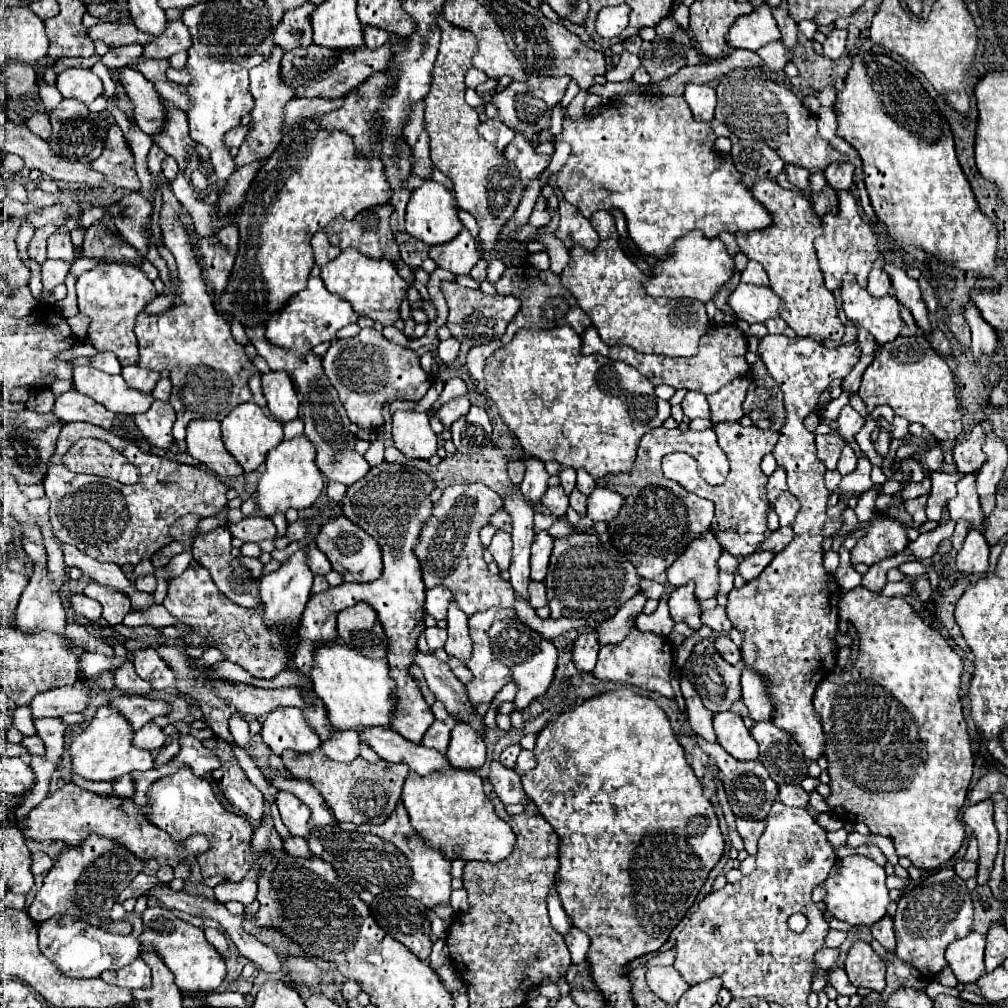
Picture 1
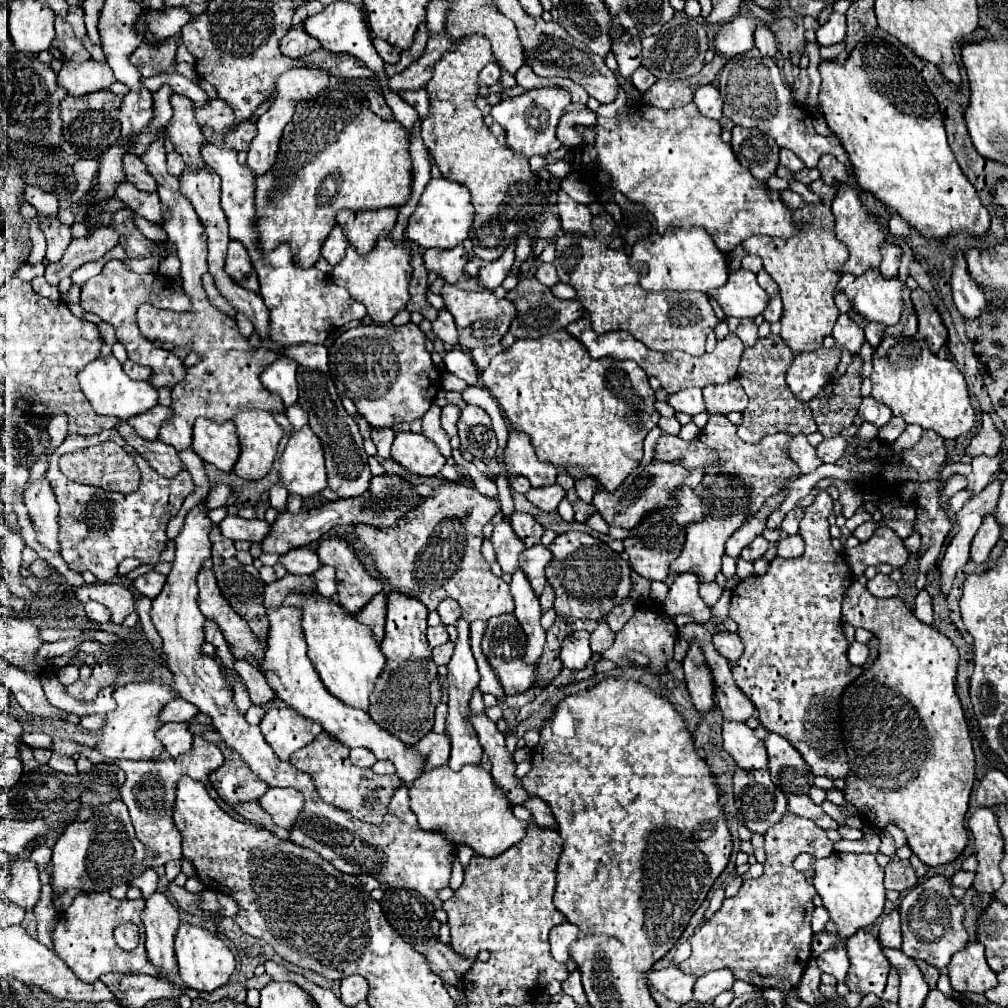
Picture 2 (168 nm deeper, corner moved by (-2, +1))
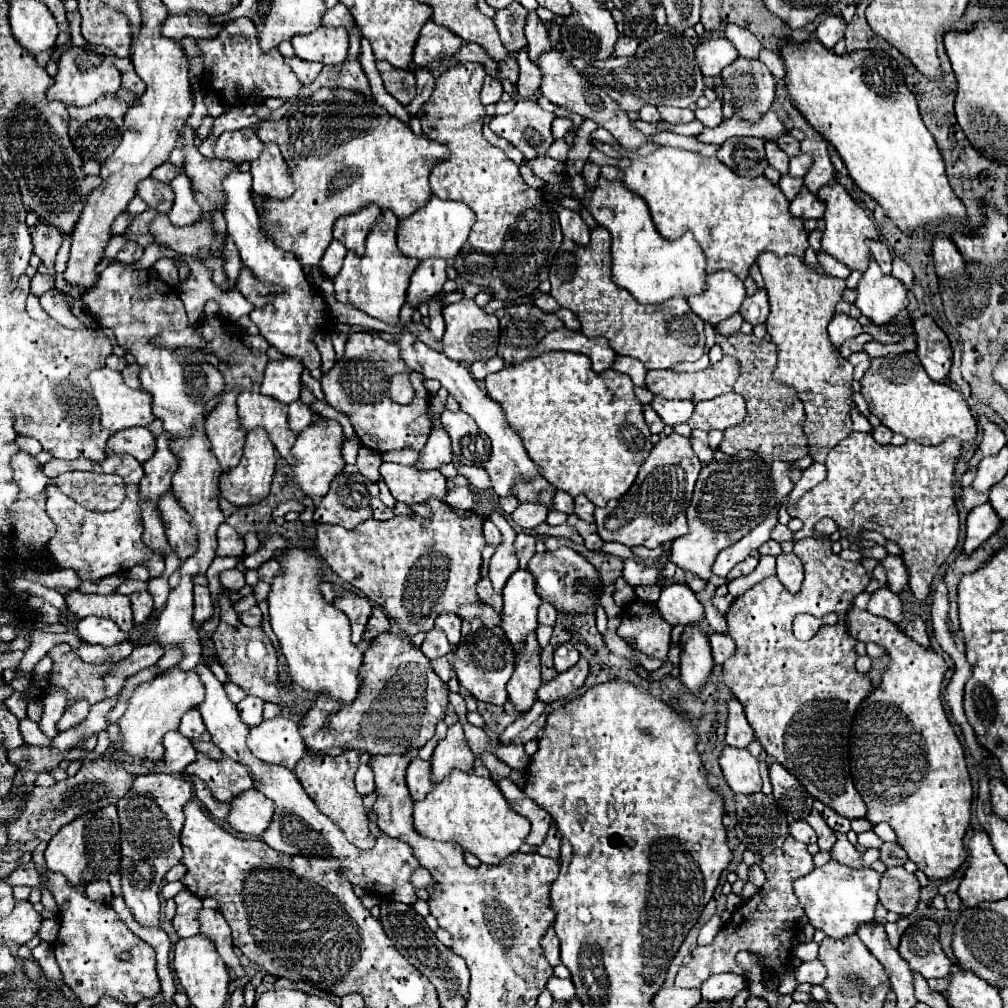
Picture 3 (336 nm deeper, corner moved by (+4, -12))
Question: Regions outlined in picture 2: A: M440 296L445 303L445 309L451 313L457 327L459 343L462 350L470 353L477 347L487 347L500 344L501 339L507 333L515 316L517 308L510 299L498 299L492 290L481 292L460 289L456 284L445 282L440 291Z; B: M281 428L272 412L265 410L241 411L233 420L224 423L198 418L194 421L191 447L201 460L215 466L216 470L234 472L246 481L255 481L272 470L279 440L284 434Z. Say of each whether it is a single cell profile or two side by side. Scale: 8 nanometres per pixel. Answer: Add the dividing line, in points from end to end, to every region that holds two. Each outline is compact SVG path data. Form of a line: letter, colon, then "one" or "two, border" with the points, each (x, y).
A: one
B: two, border (233, 420), (232, 423), (239, 446), (238, 458), (233, 465), (234, 471)

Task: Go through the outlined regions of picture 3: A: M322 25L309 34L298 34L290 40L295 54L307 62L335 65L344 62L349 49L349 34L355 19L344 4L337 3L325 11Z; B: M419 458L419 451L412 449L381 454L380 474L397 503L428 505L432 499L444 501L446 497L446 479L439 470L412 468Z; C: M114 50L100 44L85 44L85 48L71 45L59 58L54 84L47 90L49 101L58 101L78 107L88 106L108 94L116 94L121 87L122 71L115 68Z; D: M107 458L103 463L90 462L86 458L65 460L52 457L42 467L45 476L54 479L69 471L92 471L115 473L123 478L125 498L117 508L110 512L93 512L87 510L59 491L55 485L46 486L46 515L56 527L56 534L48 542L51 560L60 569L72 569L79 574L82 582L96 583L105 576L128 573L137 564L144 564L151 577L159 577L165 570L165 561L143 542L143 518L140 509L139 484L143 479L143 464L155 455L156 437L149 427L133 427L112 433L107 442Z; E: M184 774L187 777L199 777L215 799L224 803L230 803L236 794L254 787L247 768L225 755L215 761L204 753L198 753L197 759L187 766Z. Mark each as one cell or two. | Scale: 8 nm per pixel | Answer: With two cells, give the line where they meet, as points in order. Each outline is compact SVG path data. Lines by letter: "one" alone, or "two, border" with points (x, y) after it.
A: two, border (321, 25), (341, 26), (348, 31)
B: two, border (382, 463), (390, 461), (411, 467)
C: one
D: two, border (108, 451), (120, 455), (130, 454), (141, 465)
E: one

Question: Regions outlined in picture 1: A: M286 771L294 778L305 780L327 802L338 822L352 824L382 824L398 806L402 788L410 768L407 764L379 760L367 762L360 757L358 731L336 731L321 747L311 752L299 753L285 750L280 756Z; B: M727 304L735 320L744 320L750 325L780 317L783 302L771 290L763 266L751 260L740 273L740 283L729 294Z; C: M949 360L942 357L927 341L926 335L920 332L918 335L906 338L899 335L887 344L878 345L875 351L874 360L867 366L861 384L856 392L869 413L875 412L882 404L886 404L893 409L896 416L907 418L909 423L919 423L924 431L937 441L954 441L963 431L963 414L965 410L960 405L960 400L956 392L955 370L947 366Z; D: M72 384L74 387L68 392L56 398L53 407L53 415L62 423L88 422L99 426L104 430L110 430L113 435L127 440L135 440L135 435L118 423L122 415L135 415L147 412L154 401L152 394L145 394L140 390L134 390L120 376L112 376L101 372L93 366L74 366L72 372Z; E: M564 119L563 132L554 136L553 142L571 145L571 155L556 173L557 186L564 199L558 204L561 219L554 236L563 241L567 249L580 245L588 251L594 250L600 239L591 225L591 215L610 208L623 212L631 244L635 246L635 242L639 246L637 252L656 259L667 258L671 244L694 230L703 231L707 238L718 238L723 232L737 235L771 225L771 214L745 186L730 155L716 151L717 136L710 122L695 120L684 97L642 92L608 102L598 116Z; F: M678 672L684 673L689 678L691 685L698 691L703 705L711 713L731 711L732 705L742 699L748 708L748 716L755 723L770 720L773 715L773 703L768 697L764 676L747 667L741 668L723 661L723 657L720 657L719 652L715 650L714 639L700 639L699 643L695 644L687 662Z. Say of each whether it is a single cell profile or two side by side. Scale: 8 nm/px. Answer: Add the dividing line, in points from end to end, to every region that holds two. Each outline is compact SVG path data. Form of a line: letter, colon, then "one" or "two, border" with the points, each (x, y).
A: two, border (320, 747), (328, 757), (336, 761), (348, 762), (359, 757)
B: two, border (740, 282), (767, 285), (769, 287)
C: one
D: two, border (73, 388), (97, 401), (120, 416)
E: two, border (563, 199), (572, 203), (589, 219)
F: two, border (742, 668), (739, 678), (742, 698)

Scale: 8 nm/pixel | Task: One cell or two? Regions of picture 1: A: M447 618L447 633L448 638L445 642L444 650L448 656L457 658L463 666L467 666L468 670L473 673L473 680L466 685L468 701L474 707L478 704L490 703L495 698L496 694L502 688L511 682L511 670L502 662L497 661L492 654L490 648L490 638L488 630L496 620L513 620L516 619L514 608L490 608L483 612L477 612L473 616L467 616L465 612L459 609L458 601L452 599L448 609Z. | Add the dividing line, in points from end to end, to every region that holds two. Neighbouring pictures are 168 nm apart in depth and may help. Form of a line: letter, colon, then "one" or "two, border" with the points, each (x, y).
A: two, border (470, 616), (467, 626), (471, 640), (471, 654), (467, 660), (467, 665)

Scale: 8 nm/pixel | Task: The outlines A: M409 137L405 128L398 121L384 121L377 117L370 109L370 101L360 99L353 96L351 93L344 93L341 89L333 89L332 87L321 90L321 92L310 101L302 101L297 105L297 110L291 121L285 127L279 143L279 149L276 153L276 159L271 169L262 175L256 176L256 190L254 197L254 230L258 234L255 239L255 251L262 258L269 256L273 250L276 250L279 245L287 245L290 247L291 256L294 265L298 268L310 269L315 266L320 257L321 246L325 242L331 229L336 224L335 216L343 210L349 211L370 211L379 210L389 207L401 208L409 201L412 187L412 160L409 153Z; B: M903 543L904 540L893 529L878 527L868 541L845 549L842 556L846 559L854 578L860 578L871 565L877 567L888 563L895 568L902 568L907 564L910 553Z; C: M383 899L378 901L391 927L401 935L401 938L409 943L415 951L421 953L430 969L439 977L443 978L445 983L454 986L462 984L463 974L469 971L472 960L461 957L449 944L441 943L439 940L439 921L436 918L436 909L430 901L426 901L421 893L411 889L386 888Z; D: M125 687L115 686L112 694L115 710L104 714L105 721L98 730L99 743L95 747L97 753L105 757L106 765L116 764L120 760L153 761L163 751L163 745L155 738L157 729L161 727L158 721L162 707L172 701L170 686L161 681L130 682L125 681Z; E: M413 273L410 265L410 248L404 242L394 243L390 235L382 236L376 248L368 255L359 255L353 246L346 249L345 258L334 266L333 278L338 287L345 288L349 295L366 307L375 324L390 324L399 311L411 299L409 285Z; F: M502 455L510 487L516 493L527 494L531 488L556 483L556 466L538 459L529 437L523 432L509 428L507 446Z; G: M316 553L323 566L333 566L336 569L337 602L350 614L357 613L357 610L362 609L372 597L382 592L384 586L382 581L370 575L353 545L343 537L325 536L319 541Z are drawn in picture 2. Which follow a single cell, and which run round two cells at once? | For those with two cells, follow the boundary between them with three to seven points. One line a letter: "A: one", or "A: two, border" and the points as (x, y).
A: one
B: one
C: one
D: one
E: one
F: two, border (508, 472), (523, 475), (532, 487)
G: one

